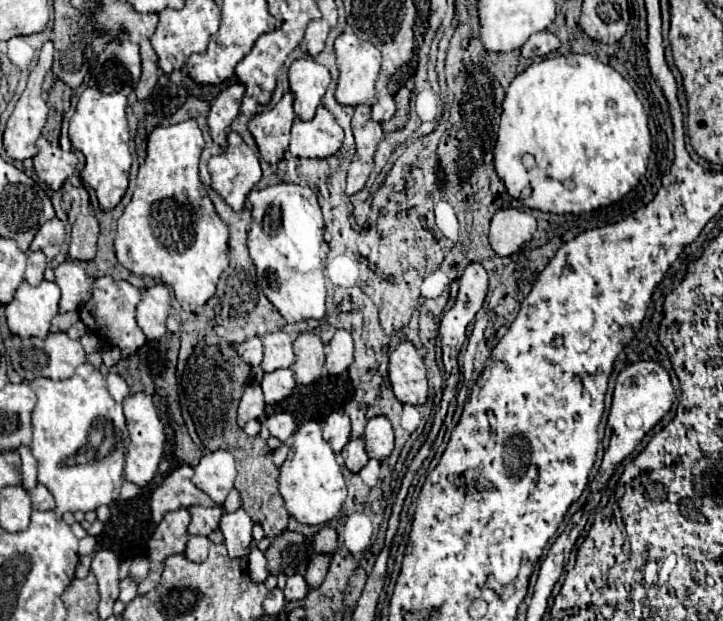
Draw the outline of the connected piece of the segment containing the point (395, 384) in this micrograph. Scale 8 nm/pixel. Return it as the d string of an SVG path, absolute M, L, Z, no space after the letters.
M403 341L389 357L389 381L401 403L423 405L427 401L425 363L413 343Z

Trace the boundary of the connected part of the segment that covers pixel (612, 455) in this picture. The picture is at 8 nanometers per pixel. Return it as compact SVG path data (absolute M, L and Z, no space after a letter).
M637 361L619 373L613 391L613 405L607 421L607 425L611 427L611 439L603 455L601 473L599 473L601 479L613 475L615 467L639 445L643 435L649 429L653 429L663 419L663 415L671 409L673 399L675 399L675 391L669 373L655 361Z

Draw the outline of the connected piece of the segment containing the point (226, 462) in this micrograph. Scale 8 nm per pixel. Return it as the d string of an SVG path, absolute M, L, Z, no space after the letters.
M213 451L213 453L207 453L195 467L193 483L203 493L207 493L217 505L223 505L225 497L233 489L235 475L237 475L237 469L231 453Z

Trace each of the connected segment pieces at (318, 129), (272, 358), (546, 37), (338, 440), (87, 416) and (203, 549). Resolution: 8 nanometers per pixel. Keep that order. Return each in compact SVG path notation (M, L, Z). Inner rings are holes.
M321 105L311 121L295 119L291 127L291 147L295 157L325 159L331 157L343 143L343 129L335 117Z
M285 331L267 333L263 339L263 345L265 345L265 357L261 367L265 373L271 373L275 369L285 369L295 363L293 341Z
M539 31L539 33L531 35L529 41L521 47L521 55L523 55L525 59L547 57L549 53L557 51L559 45L561 45L561 43L559 43L559 39L557 39L553 33L549 33L549 31Z
M335 411L323 421L321 427L323 427L323 439L333 447L335 453L339 453L351 437L351 419L343 411Z
M83 363L75 369L75 375L69 379L47 379L39 377L29 383L29 387L37 395L37 407L33 411L33 443L31 451L37 459L37 481L49 489L49 493L55 497L57 513L75 513L75 511L95 511L101 505L111 505L119 497L119 489L123 485L123 463L127 453L127 433L125 425L123 431L117 433L117 439L113 439L111 445L103 443L103 435L93 431L99 417L123 417L121 405L113 401L113 397L107 391L107 381L99 373L97 367L91 363Z
M191 535L189 541L187 541L187 547L185 547L185 557L195 561L195 563L201 563L207 559L207 551L209 551L209 545L211 541L207 537L201 537L201 535Z

